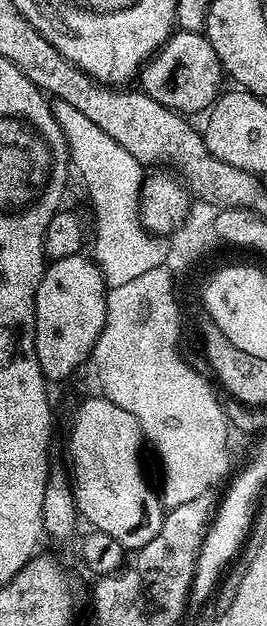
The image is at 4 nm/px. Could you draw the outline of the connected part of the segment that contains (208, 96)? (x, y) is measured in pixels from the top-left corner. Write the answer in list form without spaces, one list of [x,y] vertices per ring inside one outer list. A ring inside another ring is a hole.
[[[175,31],[162,43],[162,47],[142,66],[141,91],[156,98],[160,106],[168,106],[173,112],[191,114],[205,113],[223,91],[224,73],[212,42],[202,32]]]

